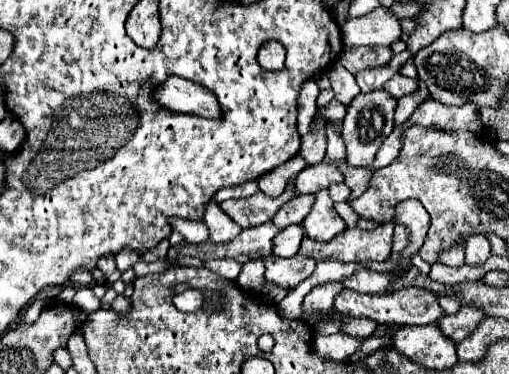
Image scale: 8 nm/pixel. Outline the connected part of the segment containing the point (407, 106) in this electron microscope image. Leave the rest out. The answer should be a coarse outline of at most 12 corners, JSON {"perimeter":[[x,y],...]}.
{"perimeter":[[419,83],[417,93],[401,97],[395,111],[395,127],[413,115],[421,101],[429,97]]}

